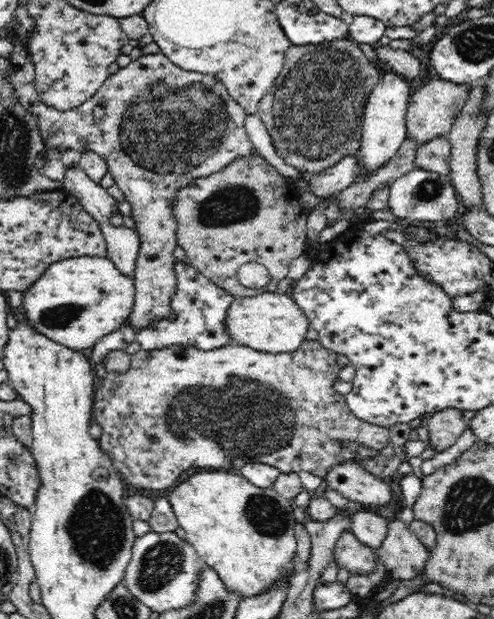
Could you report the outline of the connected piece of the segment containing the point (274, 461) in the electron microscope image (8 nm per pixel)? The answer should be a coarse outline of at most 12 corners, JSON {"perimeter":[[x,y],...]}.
{"perimeter":[[178,344],[95,383],[99,448],[163,491],[251,462],[325,478],[388,428],[338,355]]}

